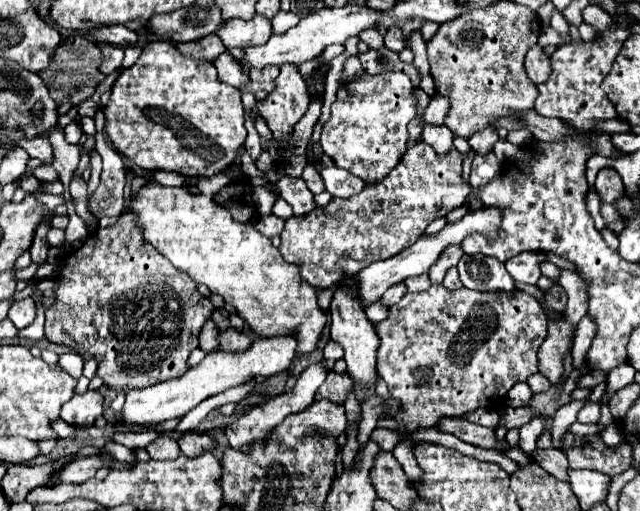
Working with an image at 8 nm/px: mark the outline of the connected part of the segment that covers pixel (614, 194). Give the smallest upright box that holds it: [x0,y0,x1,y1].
[595,167,623,203]

